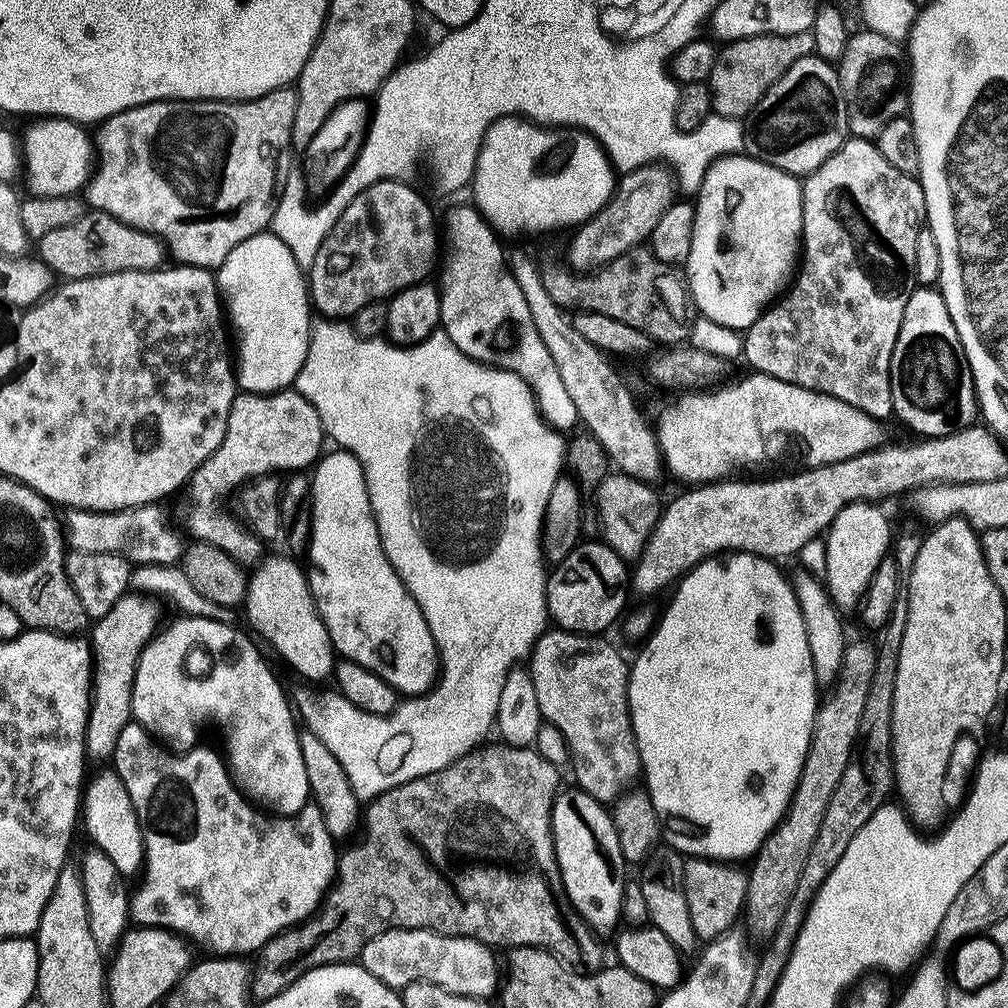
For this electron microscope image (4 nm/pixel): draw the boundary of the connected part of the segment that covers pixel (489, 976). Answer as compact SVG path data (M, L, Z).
M390 930L386 943L386 983L395 992L403 993L404 988L414 982L430 982L450 994L491 1001L502 987L502 964L496 961L497 953L477 940L443 936L430 930Z

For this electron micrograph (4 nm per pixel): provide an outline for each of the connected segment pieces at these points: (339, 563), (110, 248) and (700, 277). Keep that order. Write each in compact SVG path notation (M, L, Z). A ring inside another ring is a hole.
M343 450L330 452L315 465L316 476L311 477L312 543L306 553L306 571L316 609L330 634L332 645L343 659L366 666L366 670L378 674L378 678L405 697L423 696L437 687L442 672L440 650L434 642L434 634L430 634L430 626L418 602L414 602L394 566L386 558L376 515L372 513L366 474L358 458Z
M89 211L79 224L46 234L38 242L38 259L61 281L89 280L123 272L155 272L166 264L166 248L155 236L126 226L105 212Z
M747 154L739 155L725 155L703 173L700 200L695 201L694 250L690 250L686 265L686 283L690 289L691 303L700 307L699 315L703 319L713 320L718 322L718 326L744 334L781 299L782 293L797 275L804 235L804 185L797 177L774 166ZM751 252L768 256L768 260L748 257Z

